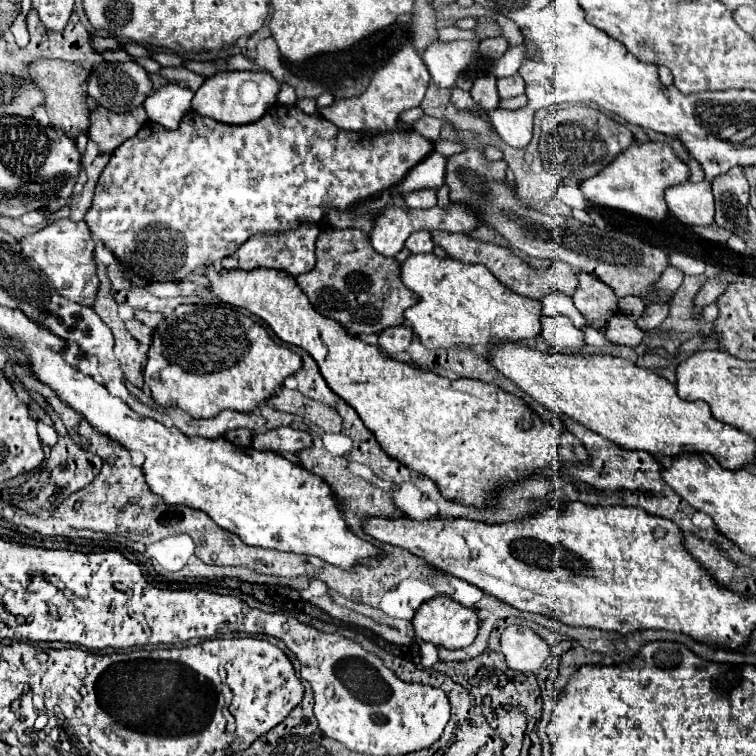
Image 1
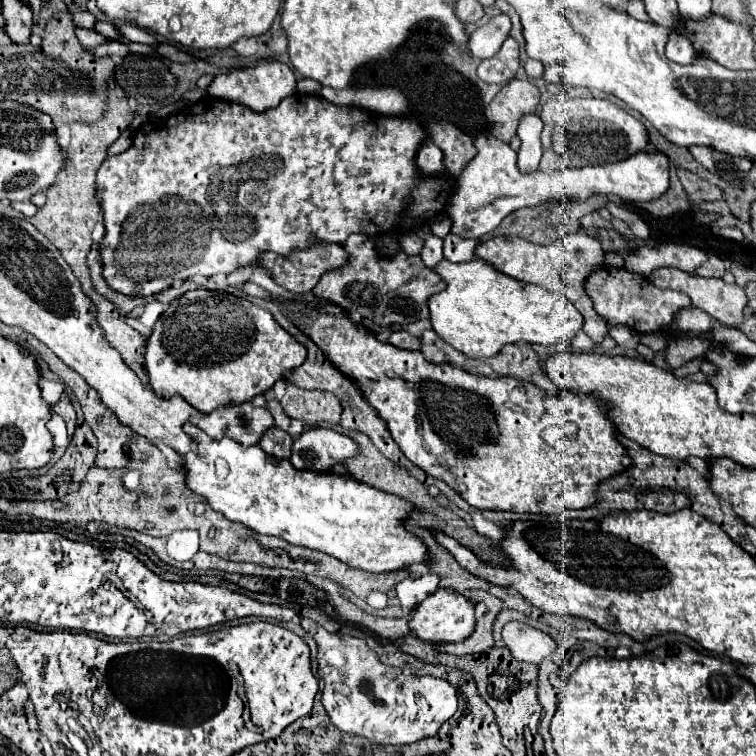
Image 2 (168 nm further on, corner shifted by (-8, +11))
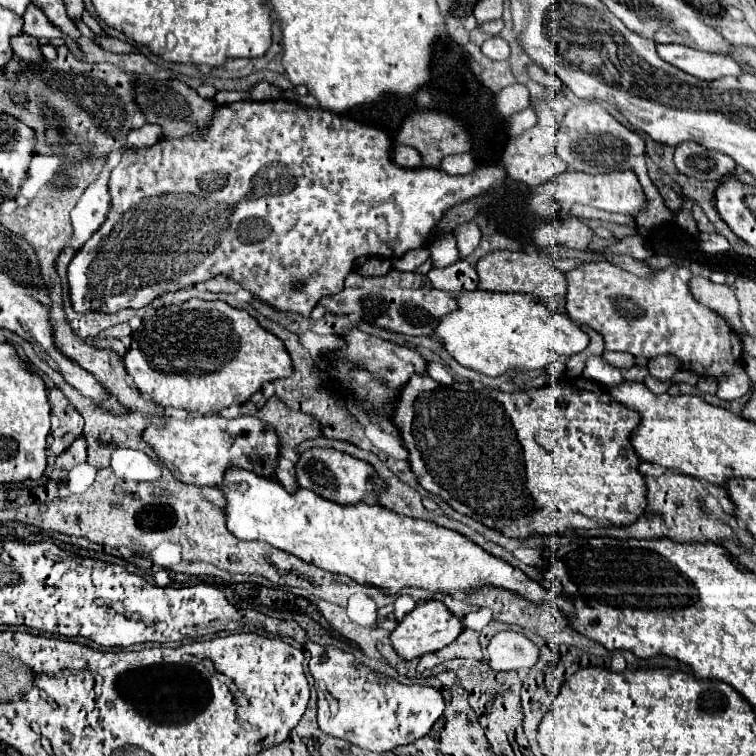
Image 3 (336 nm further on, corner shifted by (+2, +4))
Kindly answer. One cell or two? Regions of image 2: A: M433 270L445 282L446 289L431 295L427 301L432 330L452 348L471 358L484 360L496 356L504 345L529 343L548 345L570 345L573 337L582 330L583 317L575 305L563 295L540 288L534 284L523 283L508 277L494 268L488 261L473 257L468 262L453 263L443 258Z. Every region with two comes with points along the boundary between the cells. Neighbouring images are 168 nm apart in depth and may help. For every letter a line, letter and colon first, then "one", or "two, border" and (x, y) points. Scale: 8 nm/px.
A: one

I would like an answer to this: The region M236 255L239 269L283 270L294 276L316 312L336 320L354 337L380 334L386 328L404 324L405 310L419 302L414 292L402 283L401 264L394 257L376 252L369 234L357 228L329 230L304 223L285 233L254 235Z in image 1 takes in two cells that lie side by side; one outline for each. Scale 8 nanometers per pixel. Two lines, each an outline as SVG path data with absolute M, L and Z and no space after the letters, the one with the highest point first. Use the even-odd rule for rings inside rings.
M304 223L296 230L285 233L254 235L236 251L239 269L247 271L256 268L283 270L294 277L310 272L317 262L315 242L321 230L320 226Z
M322 229L315 242L315 254L315 268L295 280L316 312L336 320L354 337L380 334L386 328L404 324L405 310L419 302L414 292L402 283L401 264L394 257L376 252L369 234L360 229Z

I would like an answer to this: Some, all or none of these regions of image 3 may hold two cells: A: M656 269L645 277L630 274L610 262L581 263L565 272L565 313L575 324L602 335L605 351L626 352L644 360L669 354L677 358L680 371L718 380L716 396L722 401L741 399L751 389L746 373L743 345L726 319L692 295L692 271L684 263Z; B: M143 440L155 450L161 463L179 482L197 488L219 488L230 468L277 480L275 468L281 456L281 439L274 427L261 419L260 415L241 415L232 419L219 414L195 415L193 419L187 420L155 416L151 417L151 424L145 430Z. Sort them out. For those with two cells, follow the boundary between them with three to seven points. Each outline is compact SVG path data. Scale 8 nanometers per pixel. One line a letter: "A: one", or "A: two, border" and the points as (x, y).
A: one
B: one

